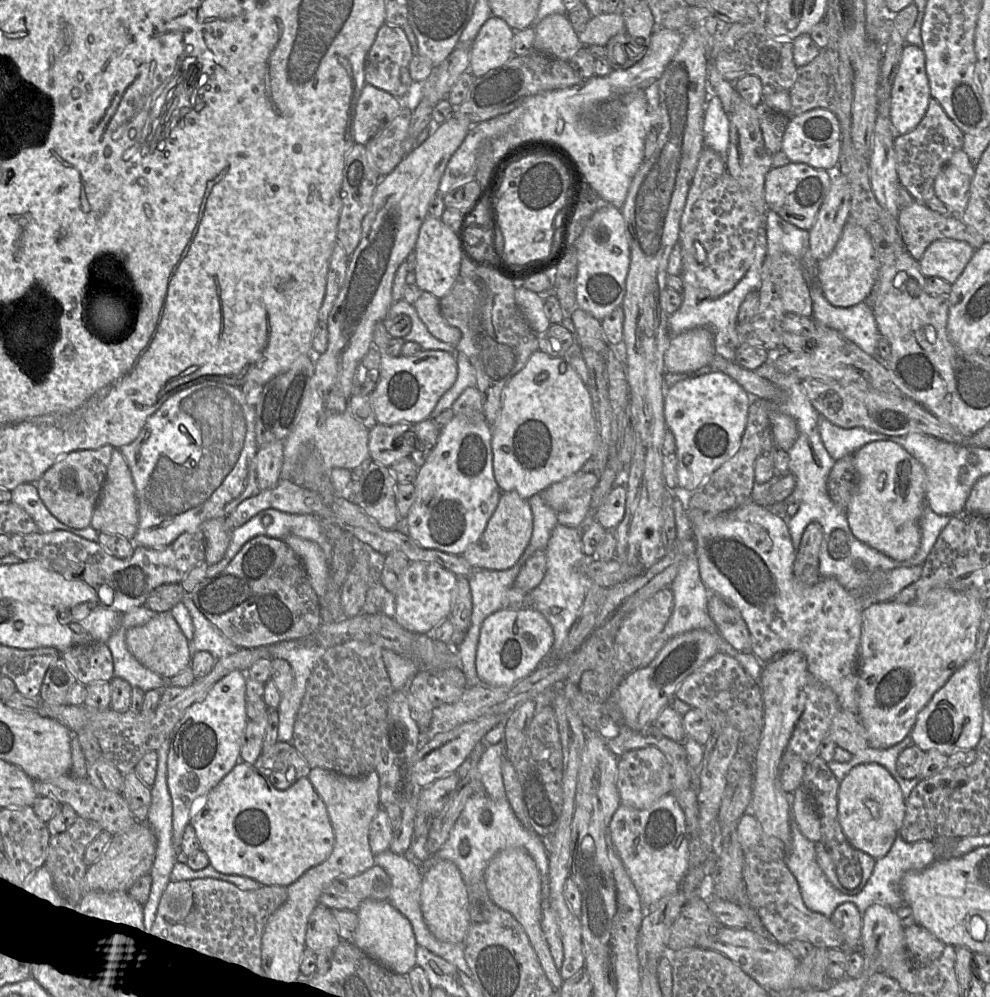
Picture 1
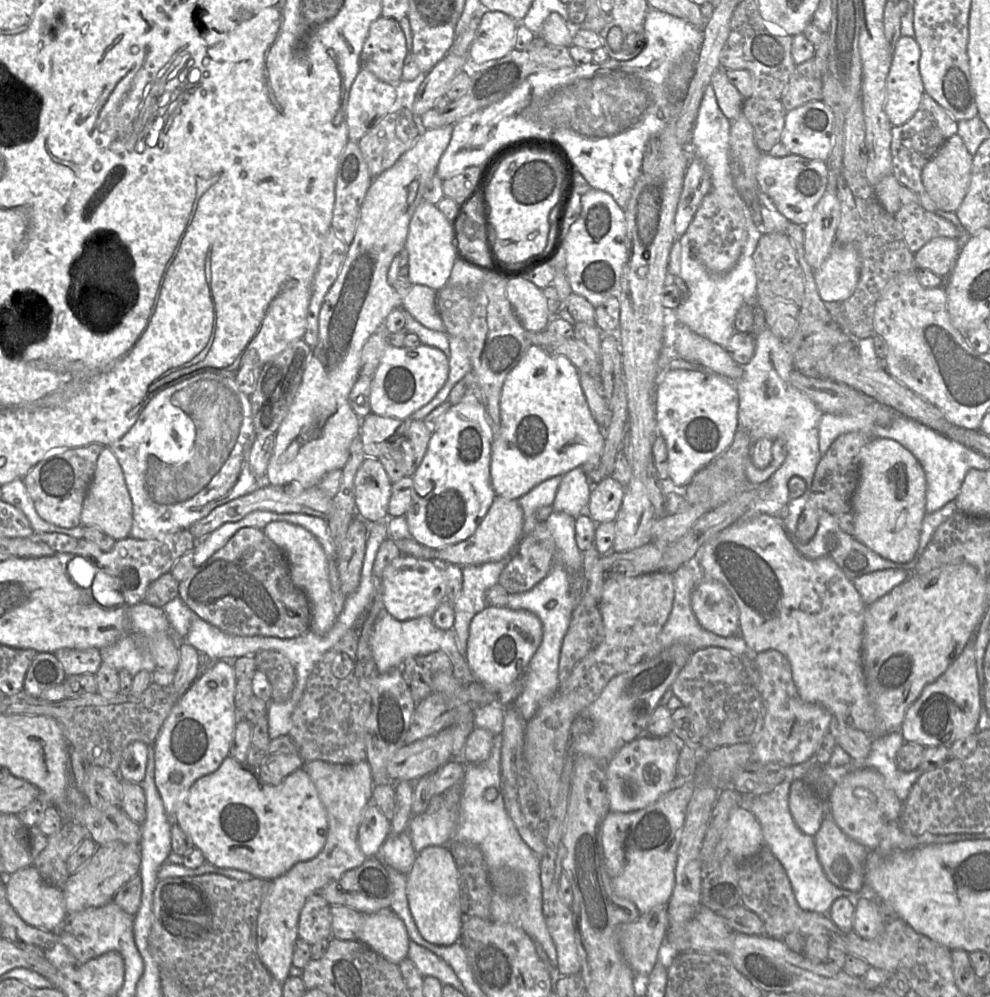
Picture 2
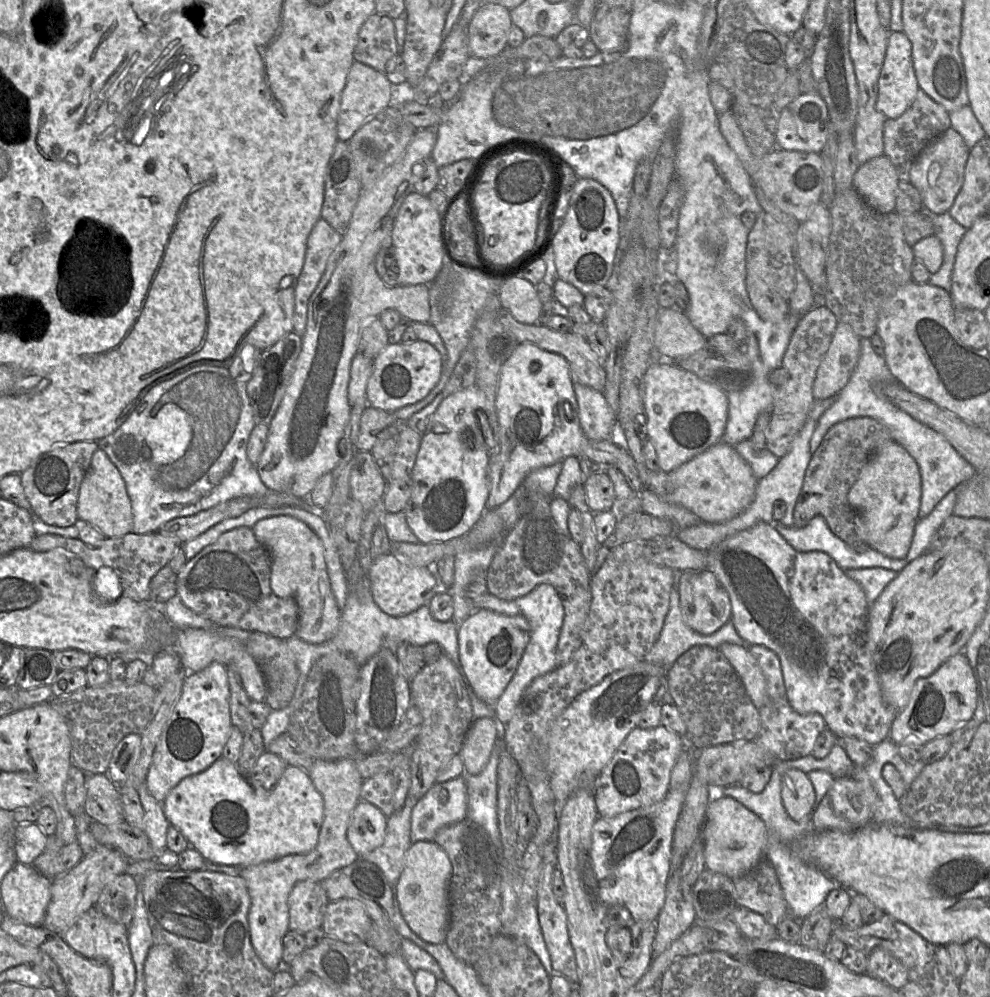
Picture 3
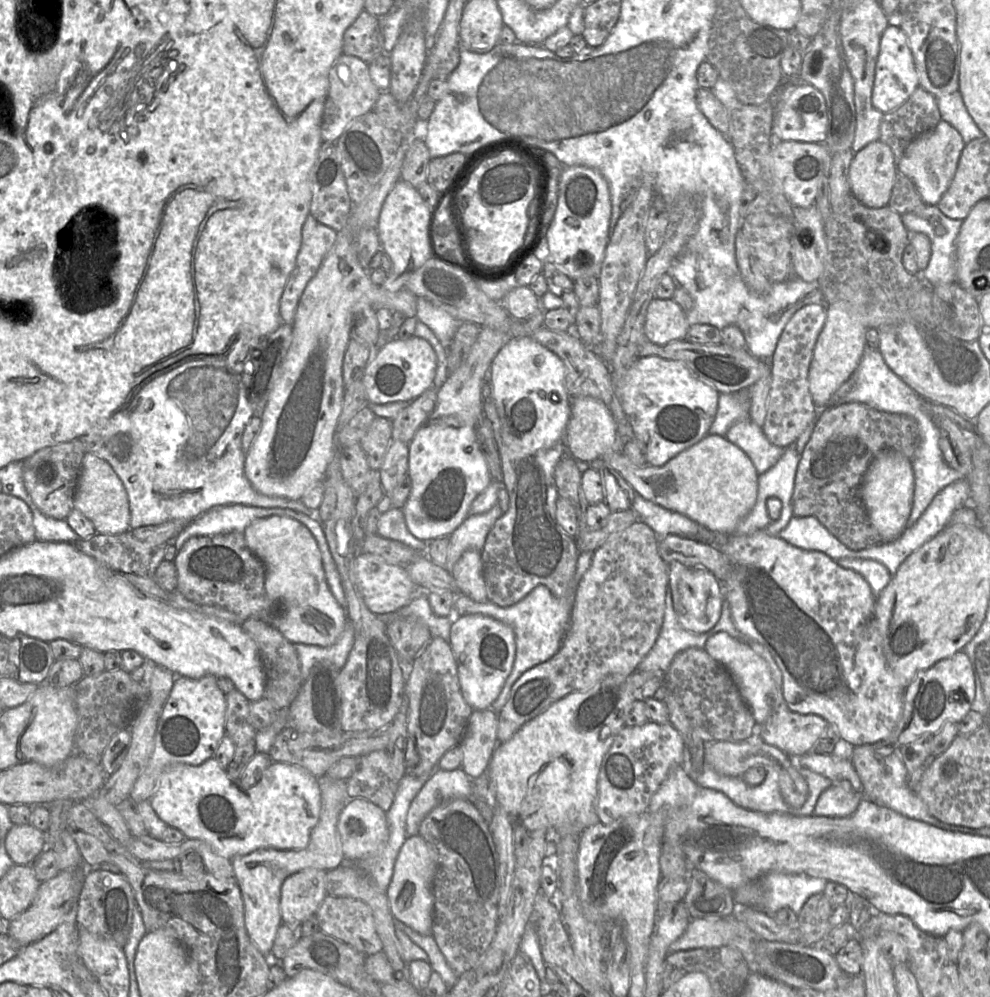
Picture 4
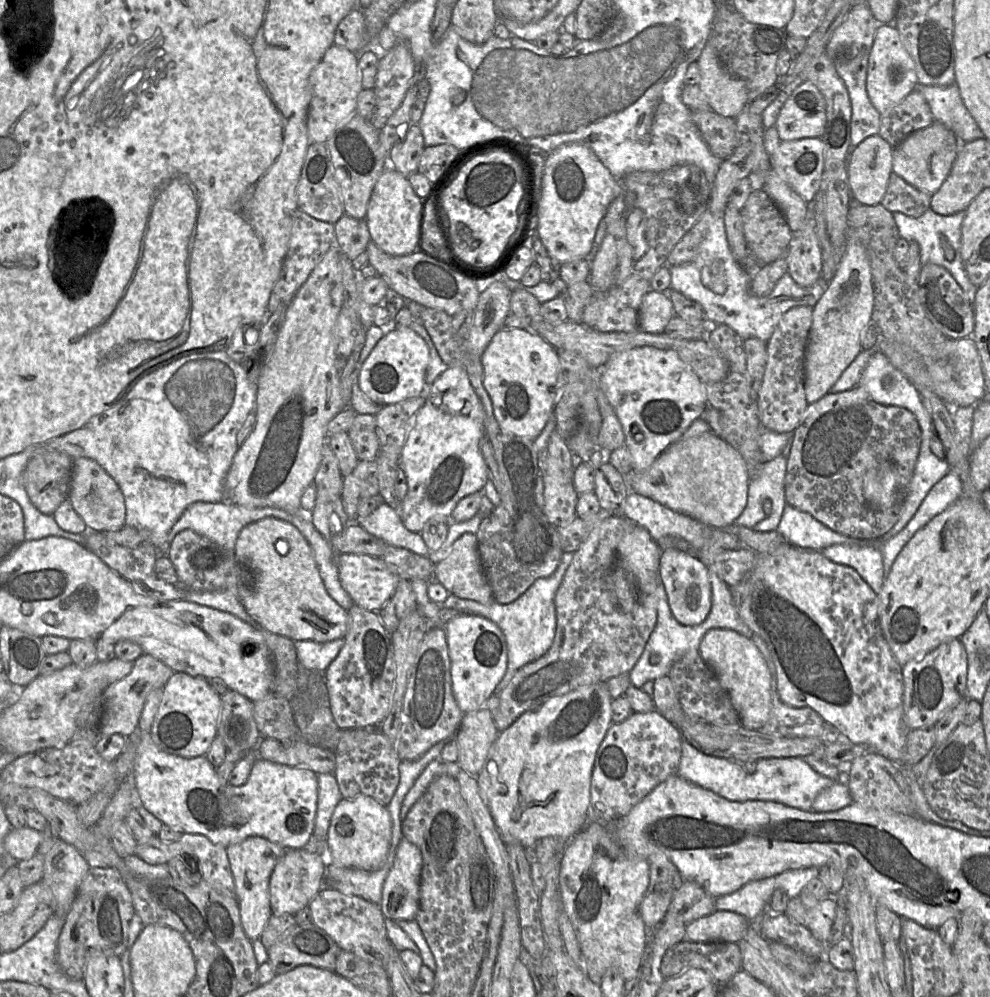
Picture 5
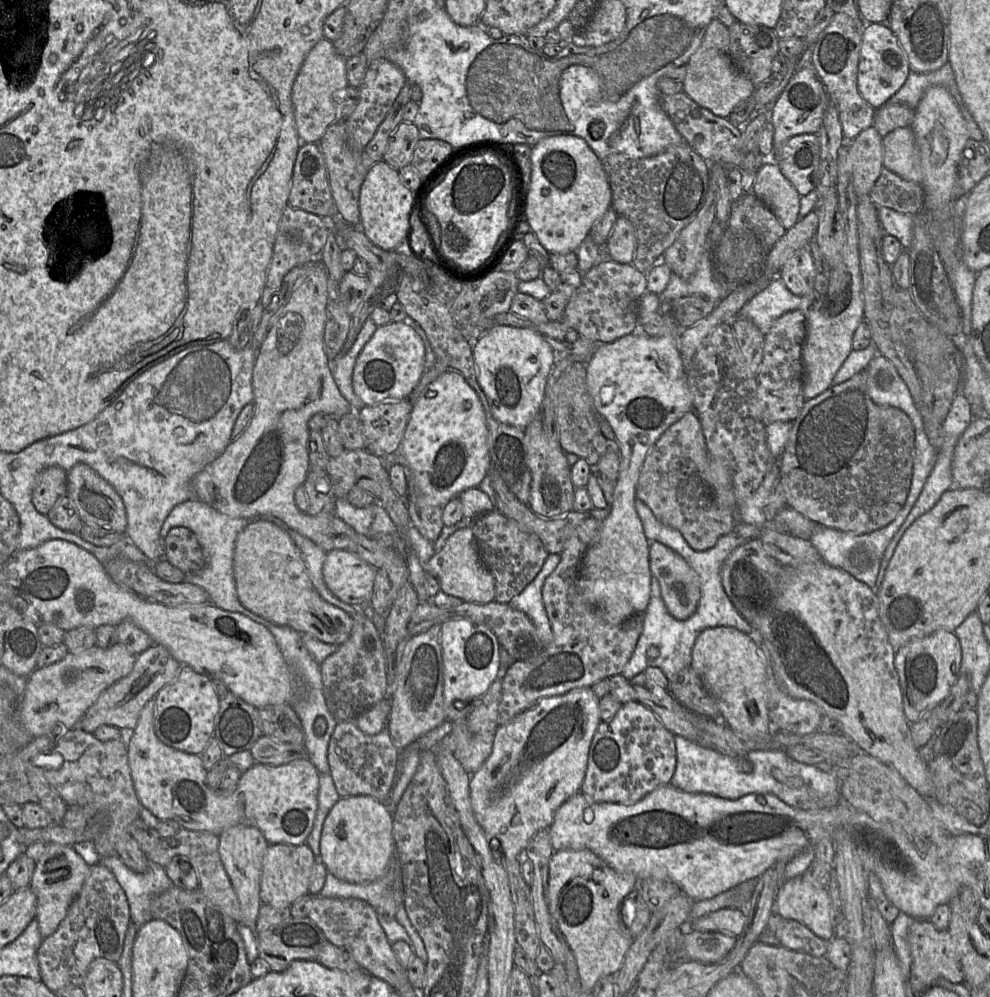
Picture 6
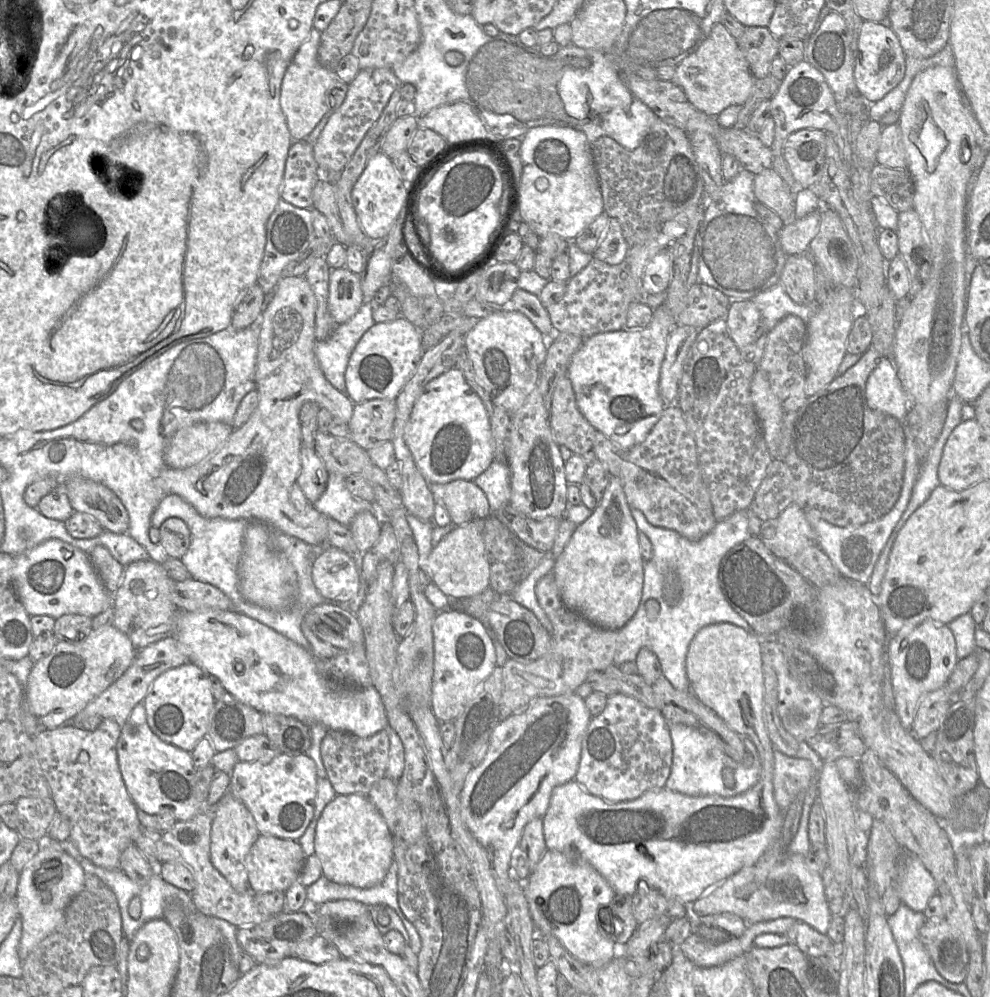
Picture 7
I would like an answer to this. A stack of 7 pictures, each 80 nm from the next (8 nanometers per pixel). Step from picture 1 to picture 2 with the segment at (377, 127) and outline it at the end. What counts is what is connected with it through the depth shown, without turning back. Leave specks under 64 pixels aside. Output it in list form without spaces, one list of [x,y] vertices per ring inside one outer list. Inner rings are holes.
[[[360,69],[349,91],[346,109],[348,139],[358,142],[375,123],[391,111],[395,98],[395,86]]]

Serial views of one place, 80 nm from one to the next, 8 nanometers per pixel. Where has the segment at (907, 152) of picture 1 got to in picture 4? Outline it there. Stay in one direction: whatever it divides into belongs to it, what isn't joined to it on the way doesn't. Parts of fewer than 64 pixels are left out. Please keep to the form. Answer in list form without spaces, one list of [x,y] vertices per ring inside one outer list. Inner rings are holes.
[[[918,86],[906,102],[883,115],[880,140],[890,147],[897,165],[909,144],[941,120],[935,97]]]

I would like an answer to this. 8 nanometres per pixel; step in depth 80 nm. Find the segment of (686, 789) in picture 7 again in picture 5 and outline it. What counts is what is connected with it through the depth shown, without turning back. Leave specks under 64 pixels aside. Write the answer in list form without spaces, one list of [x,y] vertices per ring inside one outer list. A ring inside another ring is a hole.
[[[682,740],[681,748],[681,759],[677,774],[683,779],[709,789],[730,801],[762,800],[785,805],[775,789],[777,772],[779,771],[776,762],[756,762],[756,771],[748,774],[739,762],[705,754],[686,740]]]

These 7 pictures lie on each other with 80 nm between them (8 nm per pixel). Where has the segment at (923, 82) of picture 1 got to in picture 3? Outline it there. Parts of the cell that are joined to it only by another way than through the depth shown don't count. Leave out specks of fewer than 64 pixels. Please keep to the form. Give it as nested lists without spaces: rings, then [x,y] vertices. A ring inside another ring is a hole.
[[[903,31],[889,32],[885,58],[878,79],[877,110],[882,112],[888,119],[898,118],[913,103],[919,89],[910,40]]]

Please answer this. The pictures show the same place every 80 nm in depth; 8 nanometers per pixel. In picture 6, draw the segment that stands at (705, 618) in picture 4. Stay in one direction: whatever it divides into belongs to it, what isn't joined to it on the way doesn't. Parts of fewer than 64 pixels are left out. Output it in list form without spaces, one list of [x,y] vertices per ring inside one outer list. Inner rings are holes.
[[[649,540],[649,562],[668,612],[677,620],[687,620],[701,596],[697,573],[681,555],[655,540]]]

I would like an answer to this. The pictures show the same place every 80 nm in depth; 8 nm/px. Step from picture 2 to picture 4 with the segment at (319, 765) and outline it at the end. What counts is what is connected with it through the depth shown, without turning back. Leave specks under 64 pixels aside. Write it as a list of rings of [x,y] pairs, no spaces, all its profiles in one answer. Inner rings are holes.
[[[318,777],[321,792],[320,817],[313,828],[309,844],[300,850],[263,848],[231,859],[235,879],[244,903],[244,921],[249,938],[258,951],[267,956],[273,947],[278,928],[283,923],[280,911],[281,887],[286,878],[307,868],[330,871],[338,868],[345,859],[337,831],[339,814],[349,797],[347,779]]]

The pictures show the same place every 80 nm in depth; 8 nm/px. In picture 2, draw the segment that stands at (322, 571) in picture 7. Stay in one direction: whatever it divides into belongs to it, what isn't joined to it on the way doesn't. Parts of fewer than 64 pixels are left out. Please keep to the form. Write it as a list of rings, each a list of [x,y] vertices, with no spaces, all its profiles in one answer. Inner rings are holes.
[[[401,555],[394,559],[383,571],[381,597],[385,610],[395,619],[406,621],[421,616],[432,616],[441,602],[446,600],[447,579],[440,563]]]

